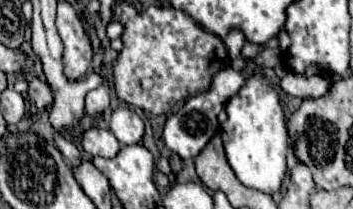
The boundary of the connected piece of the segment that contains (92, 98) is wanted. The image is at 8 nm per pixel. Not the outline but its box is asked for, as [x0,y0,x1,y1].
[85,84,110,117]

